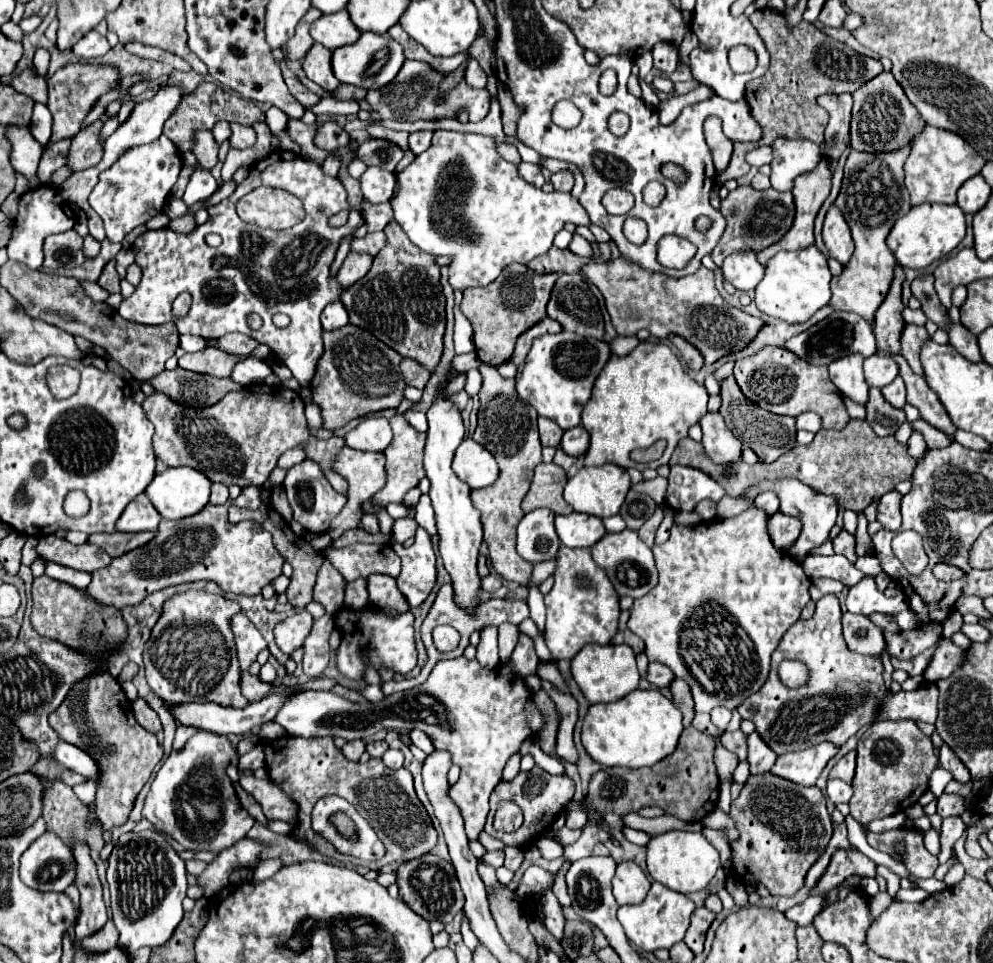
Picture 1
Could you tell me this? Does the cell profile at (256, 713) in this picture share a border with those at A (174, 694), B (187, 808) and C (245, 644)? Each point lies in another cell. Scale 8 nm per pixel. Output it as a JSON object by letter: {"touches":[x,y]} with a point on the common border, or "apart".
{"A":{"touches":[208,701]},"B":{"touches":[212,732]},"C":"apart"}

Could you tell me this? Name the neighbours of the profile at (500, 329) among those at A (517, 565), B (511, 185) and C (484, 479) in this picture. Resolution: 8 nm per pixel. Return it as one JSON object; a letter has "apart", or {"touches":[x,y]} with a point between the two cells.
{"A":{"touches":[489,364]},"B":{"touches":[496,277]},"C":"apart"}

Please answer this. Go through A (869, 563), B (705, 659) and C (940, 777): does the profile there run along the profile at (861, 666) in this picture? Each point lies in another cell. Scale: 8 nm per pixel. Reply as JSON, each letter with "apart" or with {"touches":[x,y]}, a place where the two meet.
{"A":"apart","B":{"touches":[769,666]},"C":"apart"}

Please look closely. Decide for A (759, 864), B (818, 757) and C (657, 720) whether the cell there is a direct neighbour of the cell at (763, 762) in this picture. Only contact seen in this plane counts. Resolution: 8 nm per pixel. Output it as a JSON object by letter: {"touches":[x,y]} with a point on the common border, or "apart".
{"A":{"touches":[760,773]},"B":{"touches":[773,764]},"C":"apart"}

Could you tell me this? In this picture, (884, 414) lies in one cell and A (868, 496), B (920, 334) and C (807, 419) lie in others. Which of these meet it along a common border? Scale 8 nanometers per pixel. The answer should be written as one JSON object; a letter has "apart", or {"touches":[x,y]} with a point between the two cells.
{"A":{"touches":[875,432]},"B":"apart","C":"apart"}

